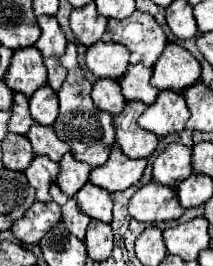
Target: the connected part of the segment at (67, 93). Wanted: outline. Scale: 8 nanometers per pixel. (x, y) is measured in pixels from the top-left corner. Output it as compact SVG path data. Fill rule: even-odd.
M67 43L67 51L61 57L63 67L67 67L67 79L63 81L61 89L57 91L59 95L59 117L53 123L55 135L65 141L71 147L71 155L77 161L83 161L91 167L99 167L109 159L111 147L115 143L115 127L113 127L113 115L97 109L91 101L91 81L85 79L85 73L81 71L77 63L77 45Z

